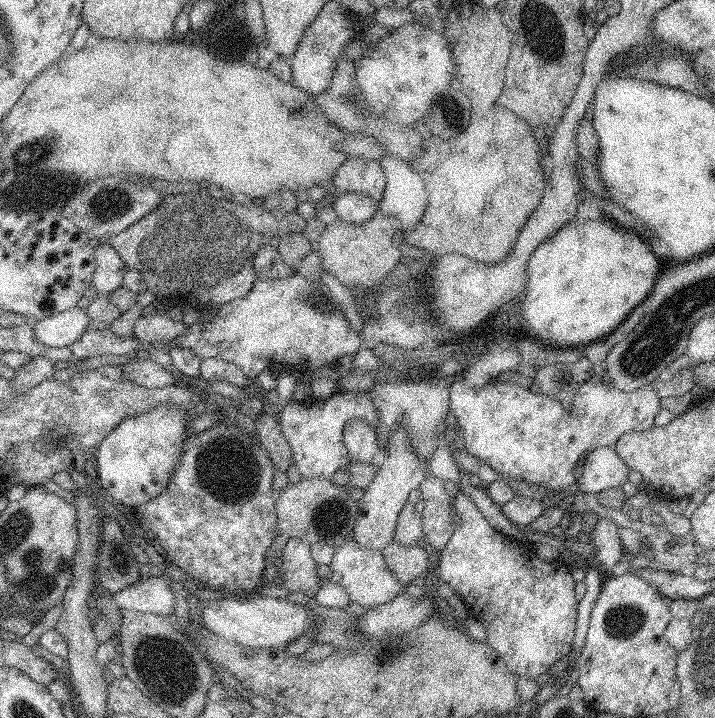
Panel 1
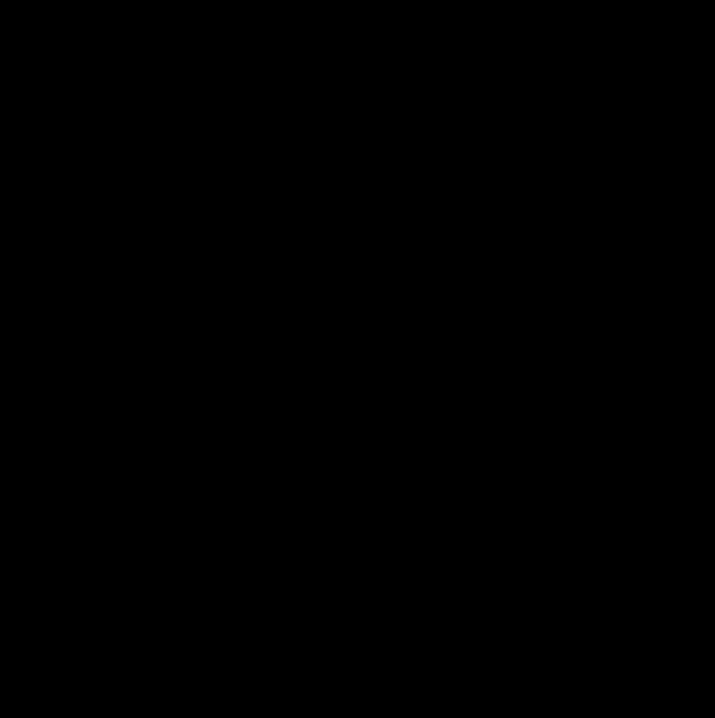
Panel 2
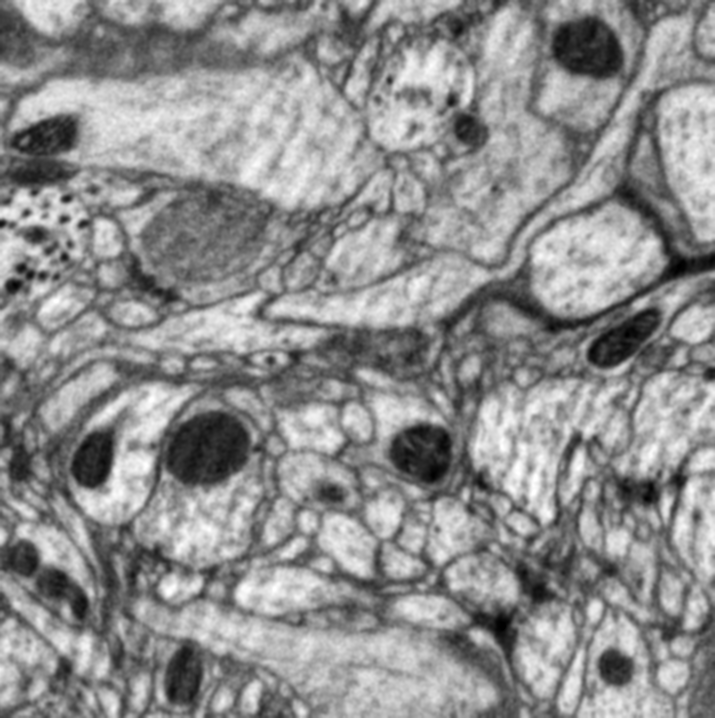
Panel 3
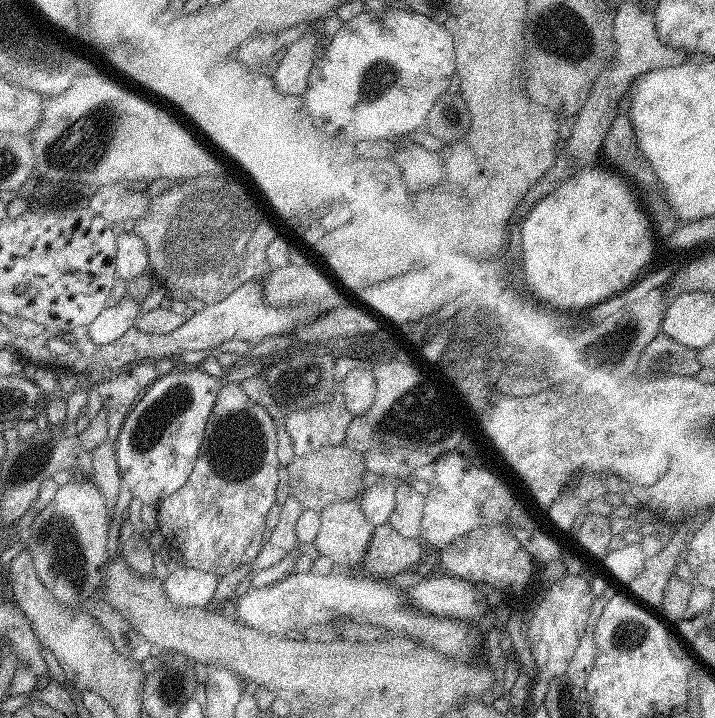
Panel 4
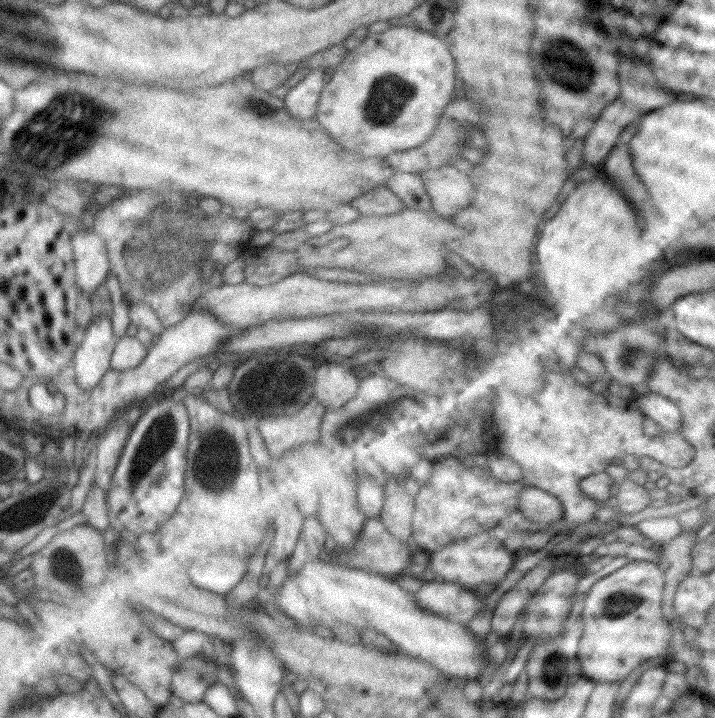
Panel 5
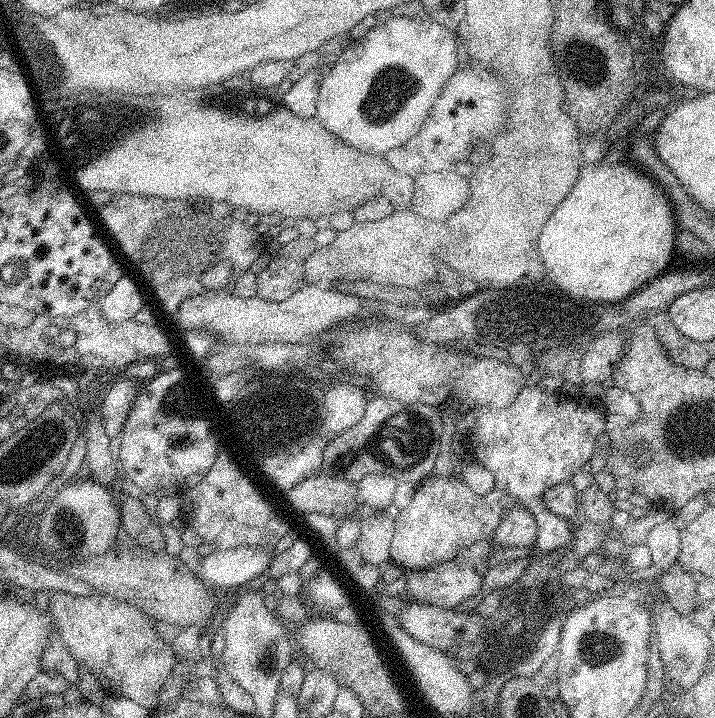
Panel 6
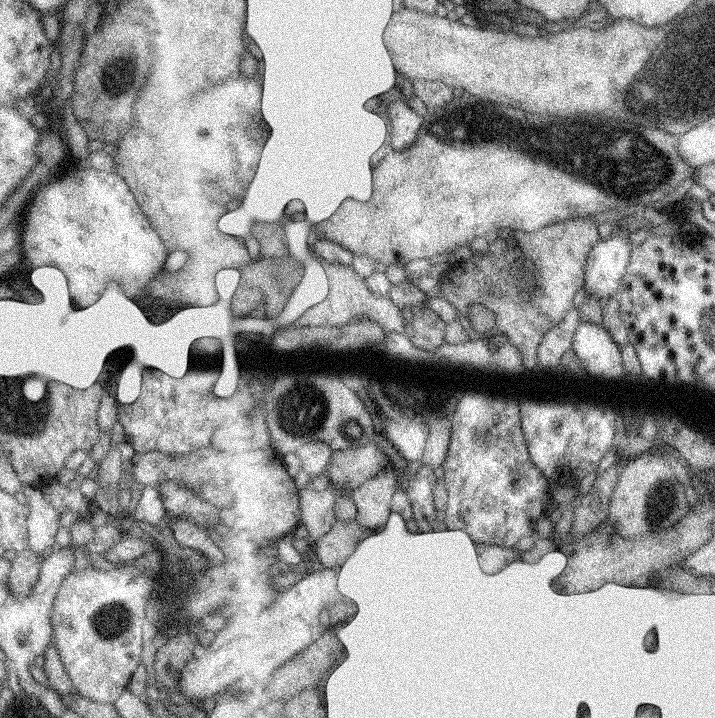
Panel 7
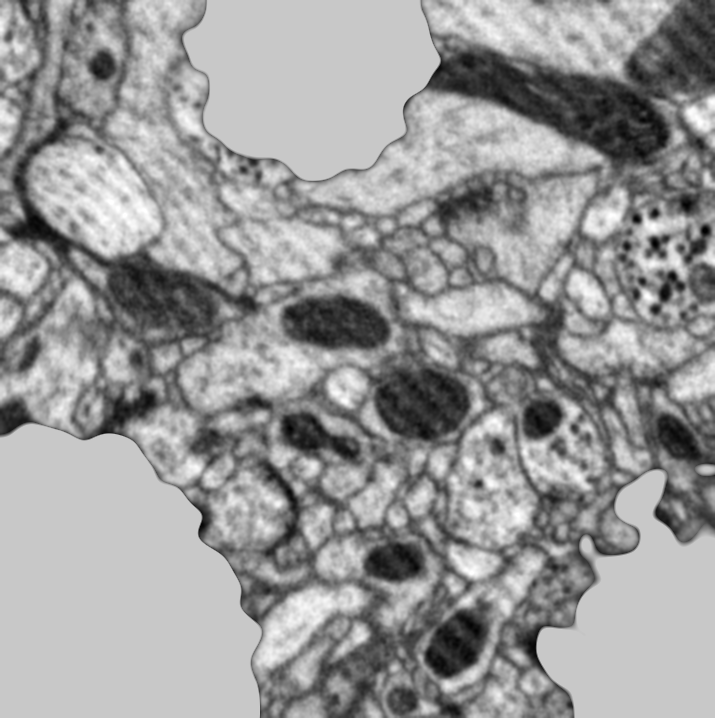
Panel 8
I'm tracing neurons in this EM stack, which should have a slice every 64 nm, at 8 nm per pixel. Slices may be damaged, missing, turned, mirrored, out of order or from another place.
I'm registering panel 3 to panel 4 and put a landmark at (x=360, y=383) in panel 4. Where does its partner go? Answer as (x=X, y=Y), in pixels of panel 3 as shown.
(x=357, y=408)

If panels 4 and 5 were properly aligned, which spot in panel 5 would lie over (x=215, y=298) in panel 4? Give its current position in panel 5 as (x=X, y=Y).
(x=176, y=318)

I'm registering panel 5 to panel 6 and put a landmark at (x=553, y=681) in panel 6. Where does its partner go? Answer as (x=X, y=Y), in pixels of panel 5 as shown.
(x=574, y=638)

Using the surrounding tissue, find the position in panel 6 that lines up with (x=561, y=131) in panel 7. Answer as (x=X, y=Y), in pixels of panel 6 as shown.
(x=139, y=110)

